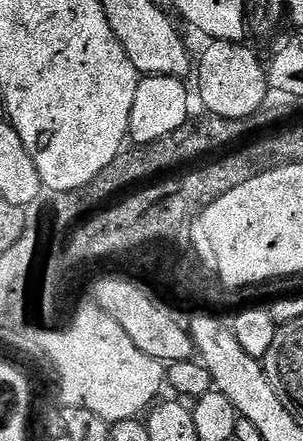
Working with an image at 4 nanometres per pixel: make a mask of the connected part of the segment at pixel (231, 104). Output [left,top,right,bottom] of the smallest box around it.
[201,39,270,119]

